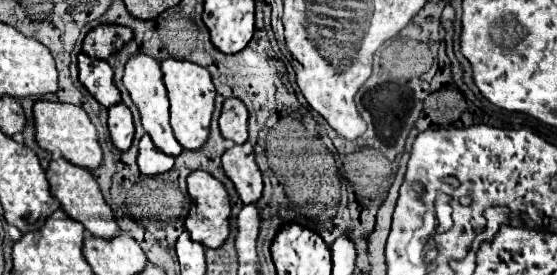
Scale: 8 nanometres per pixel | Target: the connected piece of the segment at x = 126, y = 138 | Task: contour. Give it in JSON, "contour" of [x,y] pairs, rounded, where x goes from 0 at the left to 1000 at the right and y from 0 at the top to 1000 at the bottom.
{"contour":[[[219,371],[194,393],[194,473],[197,473],[201,524],[212,545],[223,553],[233,538],[237,502],[241,502],[237,495],[237,415]]]}

